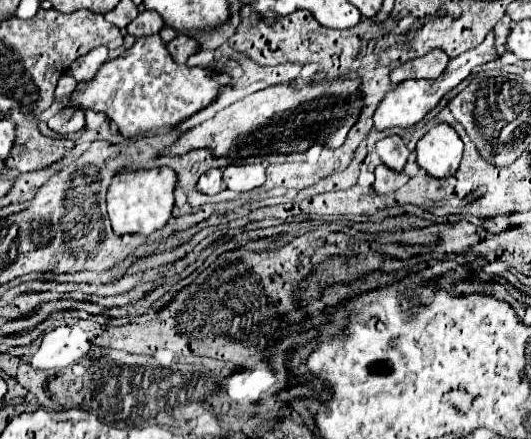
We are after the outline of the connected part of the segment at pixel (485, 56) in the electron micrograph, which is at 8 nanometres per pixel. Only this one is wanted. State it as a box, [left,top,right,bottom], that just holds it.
[375,32,497,130]

